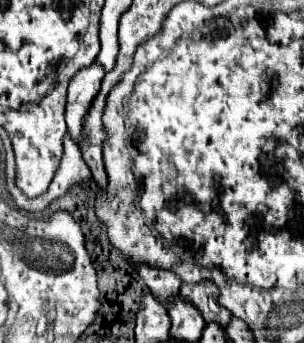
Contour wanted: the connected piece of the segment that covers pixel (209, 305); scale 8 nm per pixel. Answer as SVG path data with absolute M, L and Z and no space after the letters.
M203 279L203 283L193 283L193 285L181 283L179 295L183 299L195 303L207 323L217 321L223 327L229 323L231 313L223 305L219 305L219 287L215 287L215 283L211 283L211 279Z

